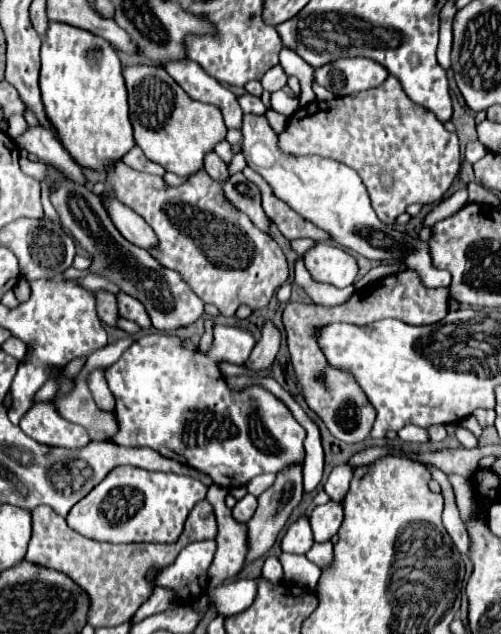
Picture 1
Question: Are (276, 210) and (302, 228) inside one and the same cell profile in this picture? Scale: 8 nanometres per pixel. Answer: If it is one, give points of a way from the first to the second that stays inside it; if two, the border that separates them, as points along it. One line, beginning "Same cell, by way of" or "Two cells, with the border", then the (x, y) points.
Same cell, by way of (290, 215)

